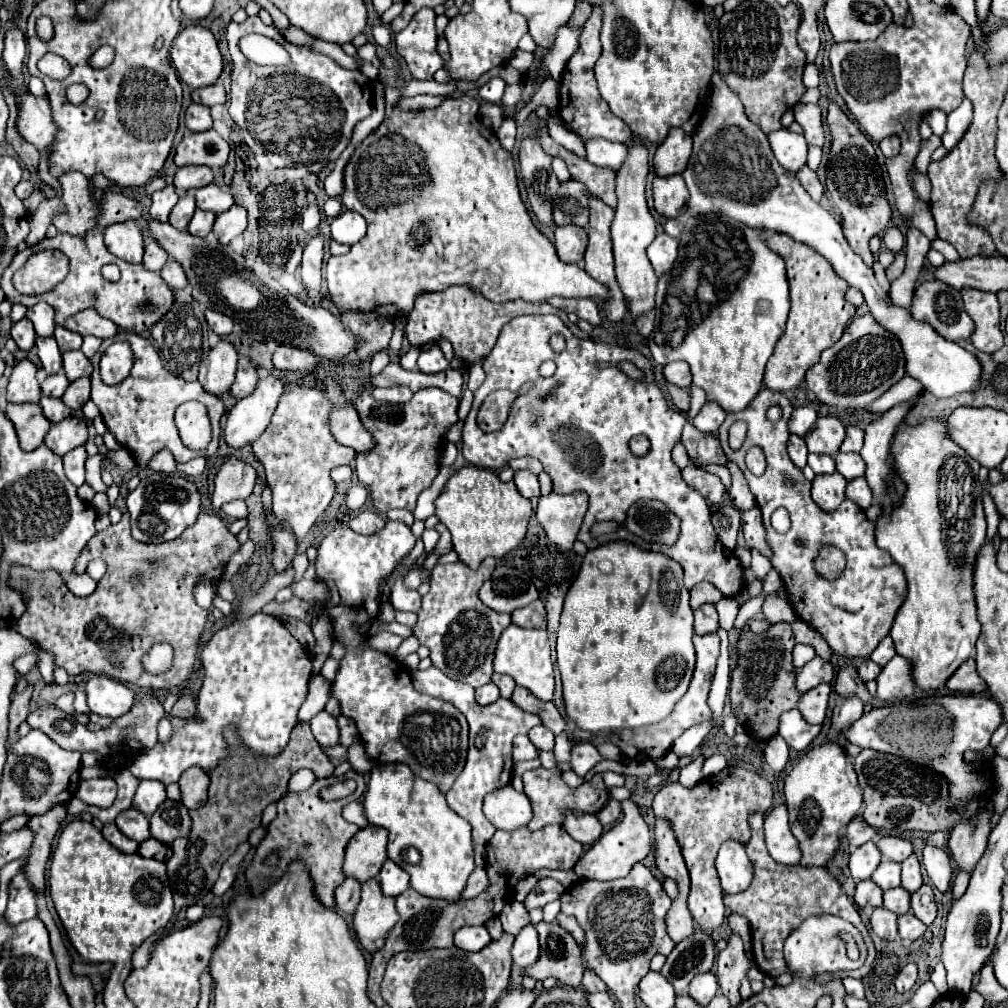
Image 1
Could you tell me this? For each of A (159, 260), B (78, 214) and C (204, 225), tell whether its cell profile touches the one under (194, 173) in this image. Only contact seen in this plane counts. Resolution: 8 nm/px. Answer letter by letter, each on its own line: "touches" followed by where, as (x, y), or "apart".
A: apart
B: apart
C: apart

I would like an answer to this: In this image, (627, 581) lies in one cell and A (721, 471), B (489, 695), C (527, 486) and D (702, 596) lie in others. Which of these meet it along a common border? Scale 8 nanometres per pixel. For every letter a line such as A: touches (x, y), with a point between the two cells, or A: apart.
A: apart
B: apart
C: apart
D: touches (690, 600)

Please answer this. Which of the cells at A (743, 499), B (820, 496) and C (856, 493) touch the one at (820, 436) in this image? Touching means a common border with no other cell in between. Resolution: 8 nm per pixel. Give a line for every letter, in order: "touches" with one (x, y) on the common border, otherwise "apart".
A: apart
B: apart
C: apart

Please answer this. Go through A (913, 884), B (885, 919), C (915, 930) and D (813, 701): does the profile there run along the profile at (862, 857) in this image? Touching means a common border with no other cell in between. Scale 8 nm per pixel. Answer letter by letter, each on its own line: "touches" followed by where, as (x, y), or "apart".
A: apart
B: apart
C: apart
D: apart

